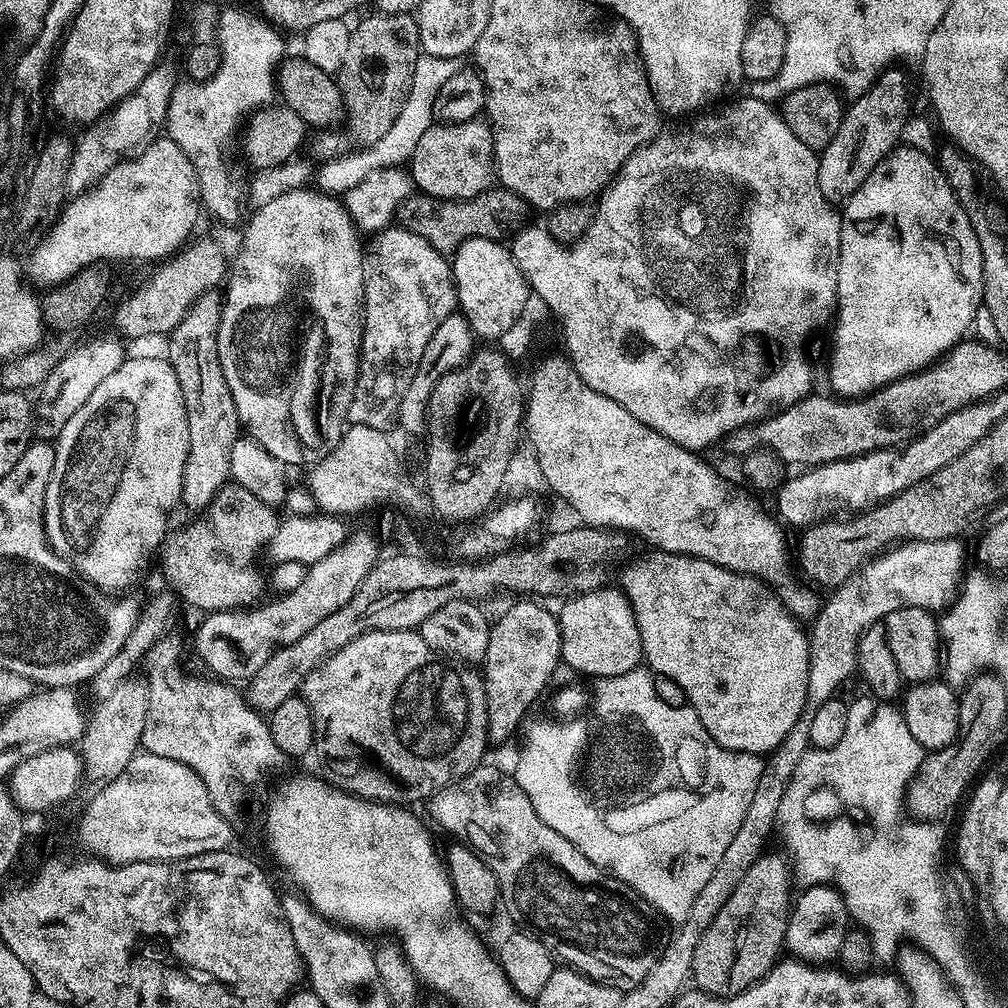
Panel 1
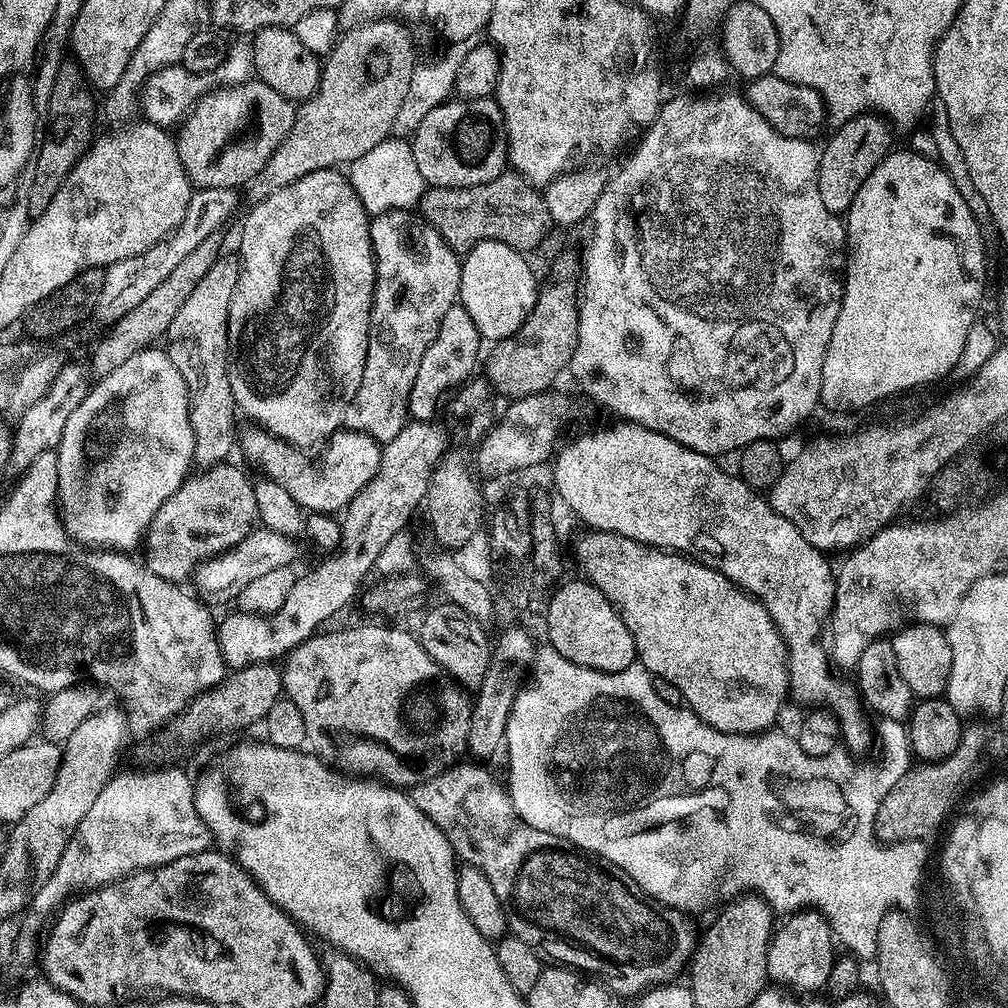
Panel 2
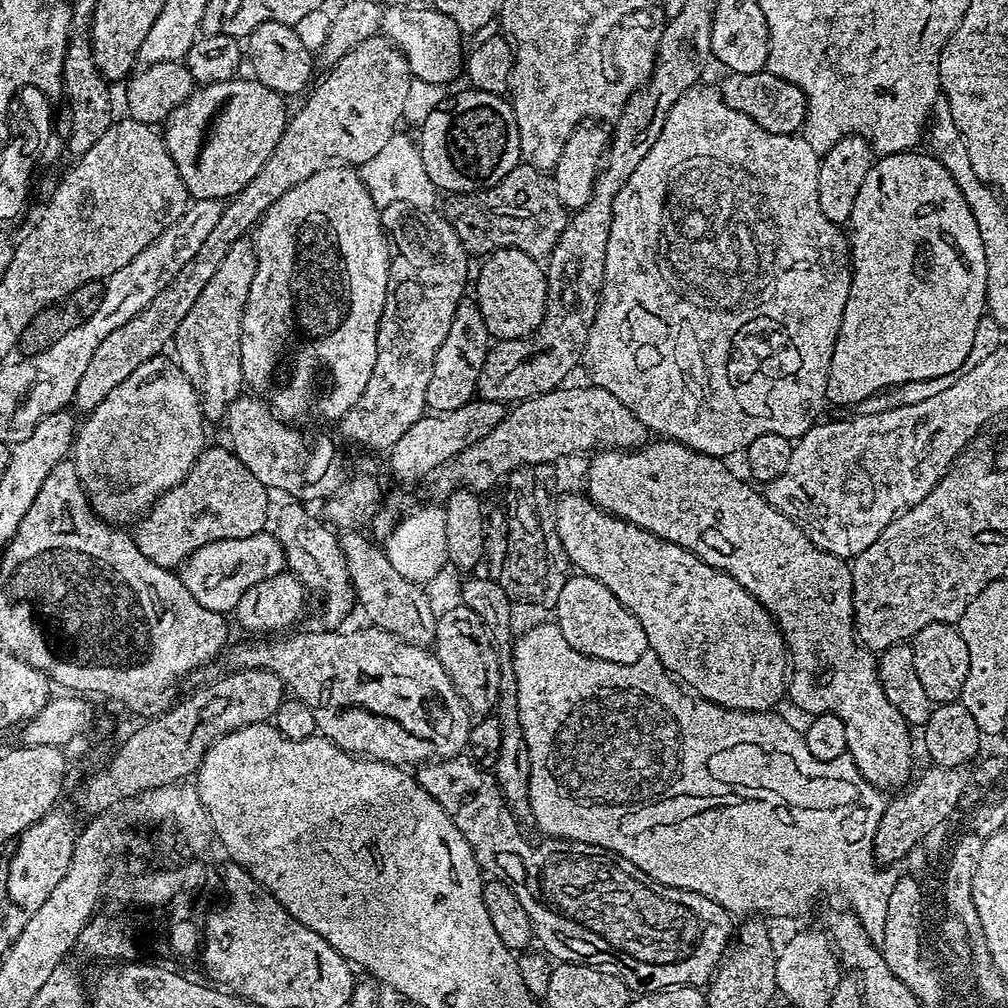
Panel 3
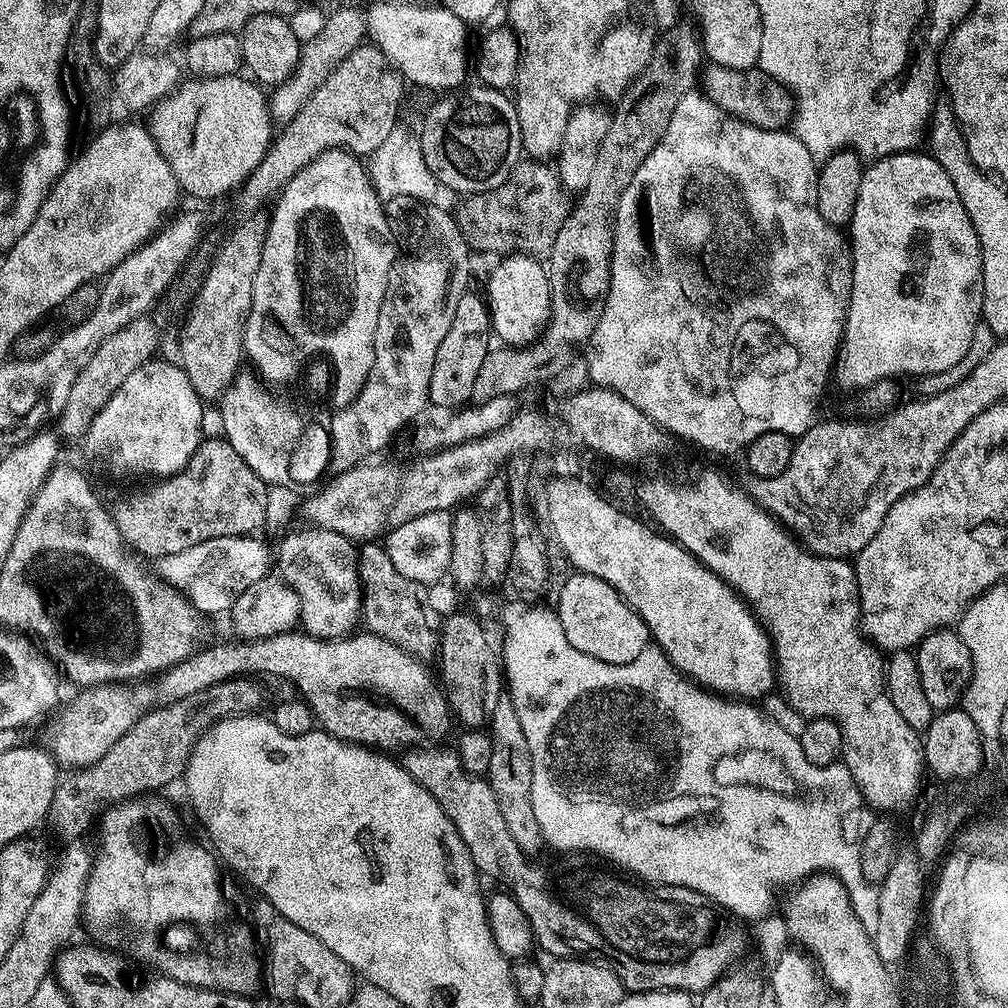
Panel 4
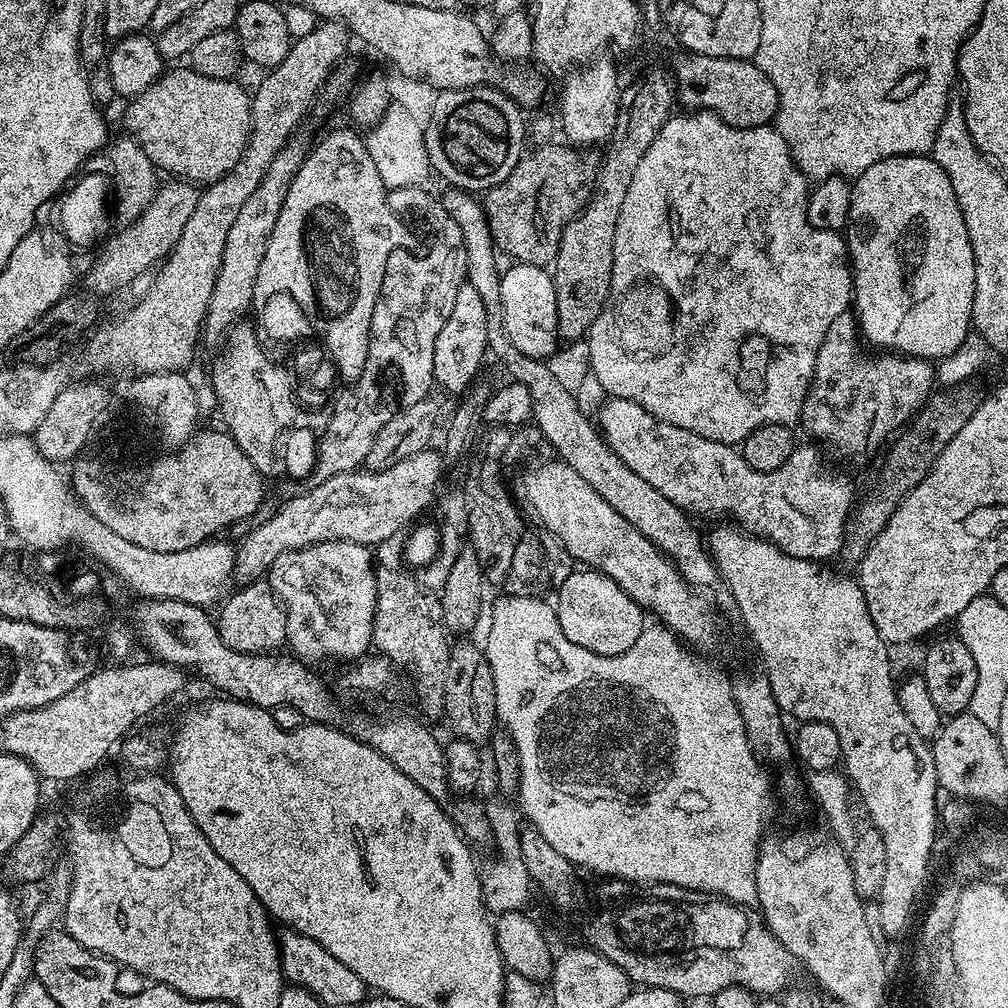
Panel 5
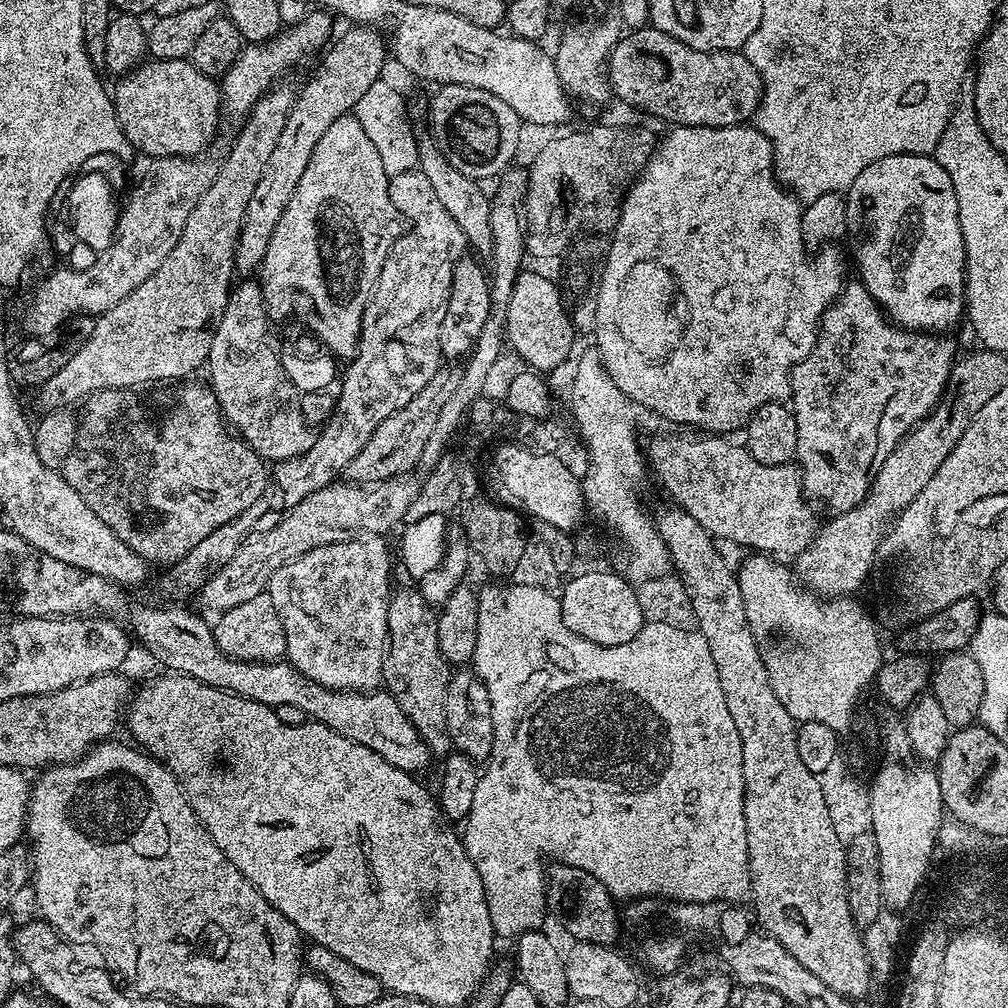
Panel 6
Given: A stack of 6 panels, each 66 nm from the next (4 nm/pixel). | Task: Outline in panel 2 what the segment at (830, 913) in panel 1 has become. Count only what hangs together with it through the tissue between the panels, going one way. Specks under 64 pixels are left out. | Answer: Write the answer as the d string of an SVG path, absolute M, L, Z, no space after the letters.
M805 910L793 912L785 920L788 921L781 928L779 925L775 929L768 951L769 977L789 989L799 990L804 994L819 993L816 992L819 988L827 989L828 979L838 959L836 944L832 941L834 928L828 916L820 910Z

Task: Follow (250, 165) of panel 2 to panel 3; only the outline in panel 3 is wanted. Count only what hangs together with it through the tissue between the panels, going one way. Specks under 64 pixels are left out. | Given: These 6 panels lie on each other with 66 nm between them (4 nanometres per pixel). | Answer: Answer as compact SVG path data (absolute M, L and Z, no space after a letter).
M255 78L240 79L197 87L179 106L167 113L168 121L162 127L164 145L170 158L174 158L174 166L178 166L178 174L192 200L224 202L237 196L242 186L262 170L262 162L270 158L270 150L278 146L278 138L282 138L284 125L288 123L290 112L284 109L285 99L281 93L262 86Z

